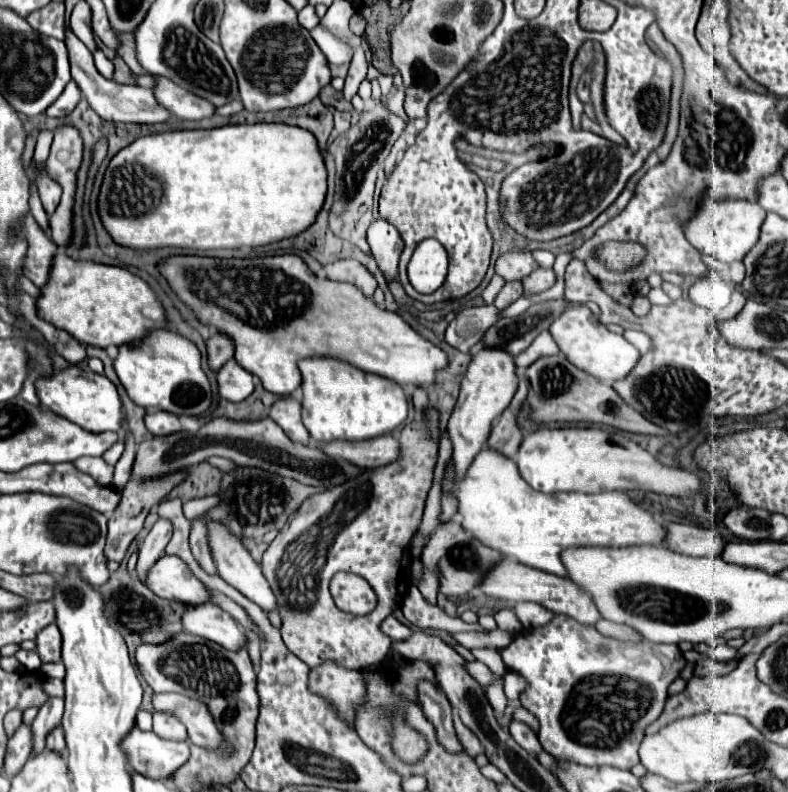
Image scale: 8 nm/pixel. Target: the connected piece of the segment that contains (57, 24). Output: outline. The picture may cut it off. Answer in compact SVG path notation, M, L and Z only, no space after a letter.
M49 3L41 11L35 11L27 17L27 23L49 37L65 41L65 5L63 3Z

